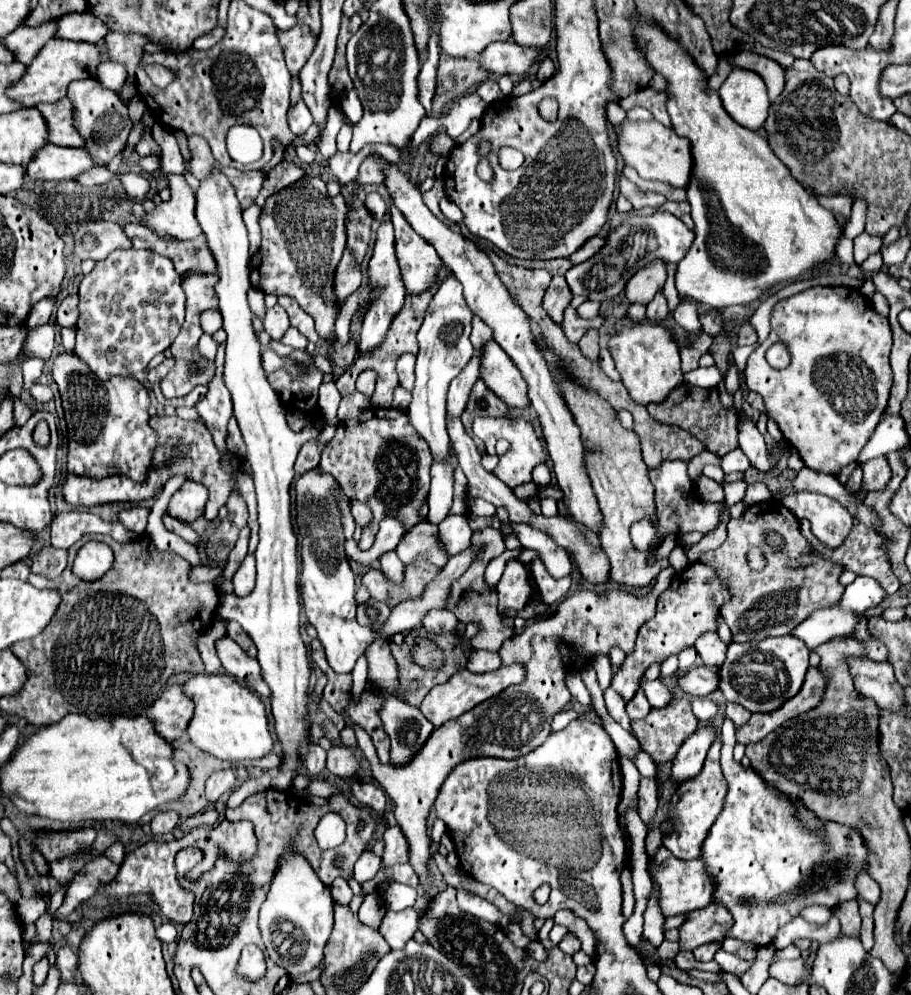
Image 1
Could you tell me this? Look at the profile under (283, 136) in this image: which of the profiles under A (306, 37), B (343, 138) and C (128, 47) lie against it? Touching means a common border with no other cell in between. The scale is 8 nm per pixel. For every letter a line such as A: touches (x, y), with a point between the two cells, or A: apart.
A: touches (283, 53)
B: apart
C: touches (139, 66)

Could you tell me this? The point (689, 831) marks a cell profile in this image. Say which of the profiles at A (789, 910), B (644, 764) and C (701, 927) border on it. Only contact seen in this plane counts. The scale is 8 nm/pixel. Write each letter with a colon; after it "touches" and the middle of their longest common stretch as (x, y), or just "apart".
A: touches (723, 798)
B: apart
C: apart

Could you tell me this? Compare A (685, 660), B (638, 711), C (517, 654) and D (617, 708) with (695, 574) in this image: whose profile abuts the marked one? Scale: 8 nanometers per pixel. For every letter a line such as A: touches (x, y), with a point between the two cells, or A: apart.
A: touches (685, 647)
B: touches (633, 696)
C: touches (652, 617)
D: touches (618, 693)

